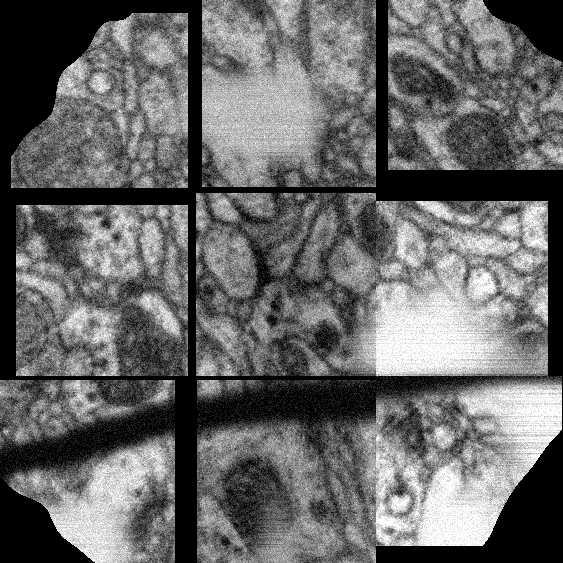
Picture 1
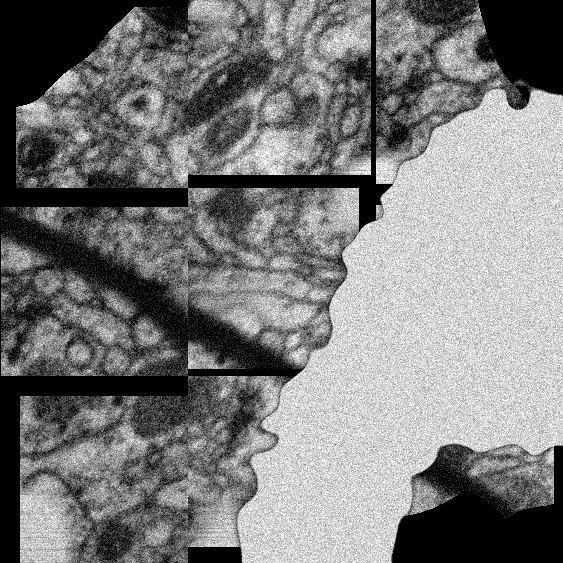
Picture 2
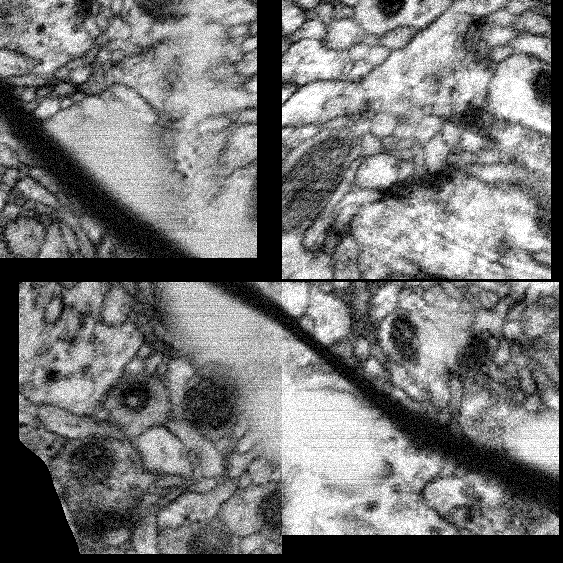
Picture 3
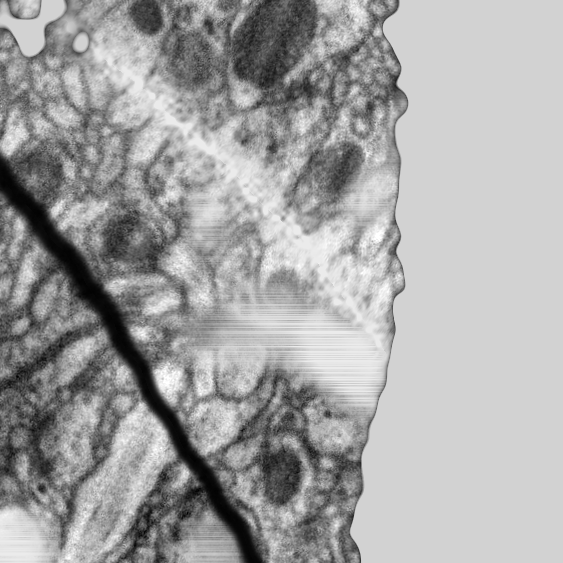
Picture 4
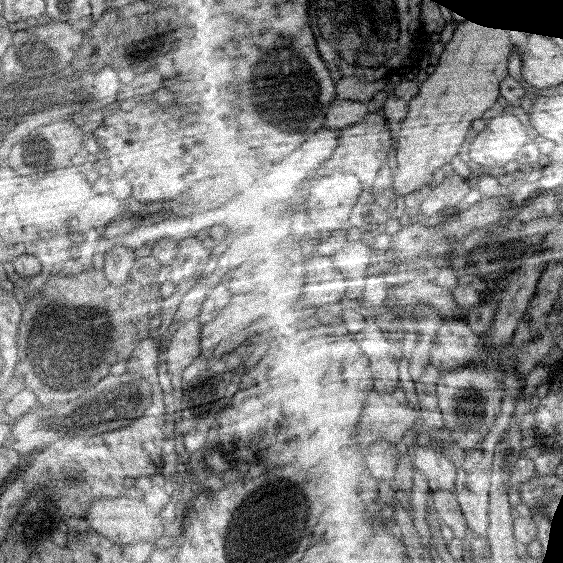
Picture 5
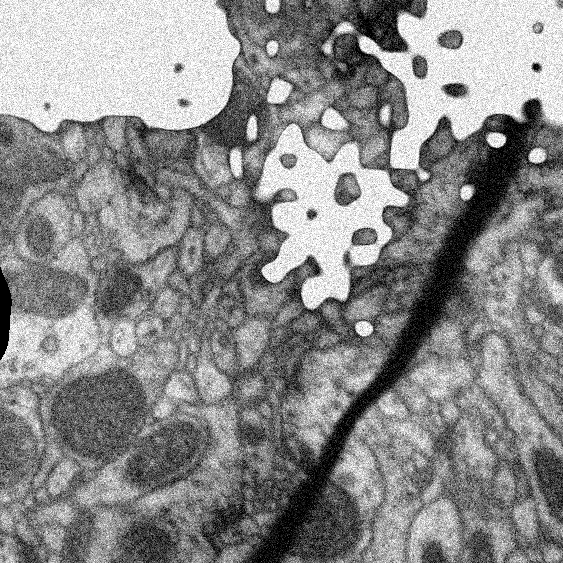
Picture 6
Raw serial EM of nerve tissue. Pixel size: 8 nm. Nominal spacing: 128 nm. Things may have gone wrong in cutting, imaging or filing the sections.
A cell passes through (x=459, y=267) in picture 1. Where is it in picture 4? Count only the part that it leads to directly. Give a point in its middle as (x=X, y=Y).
(x=112, y=165)

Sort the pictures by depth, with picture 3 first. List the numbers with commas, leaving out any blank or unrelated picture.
3, 2, 6, 5, 4, 1

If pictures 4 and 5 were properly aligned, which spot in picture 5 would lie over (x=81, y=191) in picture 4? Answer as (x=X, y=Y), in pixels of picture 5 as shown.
(x=430, y=391)

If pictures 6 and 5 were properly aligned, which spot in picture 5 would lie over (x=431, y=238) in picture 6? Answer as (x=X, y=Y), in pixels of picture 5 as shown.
(x=415, y=255)

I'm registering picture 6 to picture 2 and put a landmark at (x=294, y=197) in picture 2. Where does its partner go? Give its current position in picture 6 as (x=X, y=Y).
(x=375, y=362)

